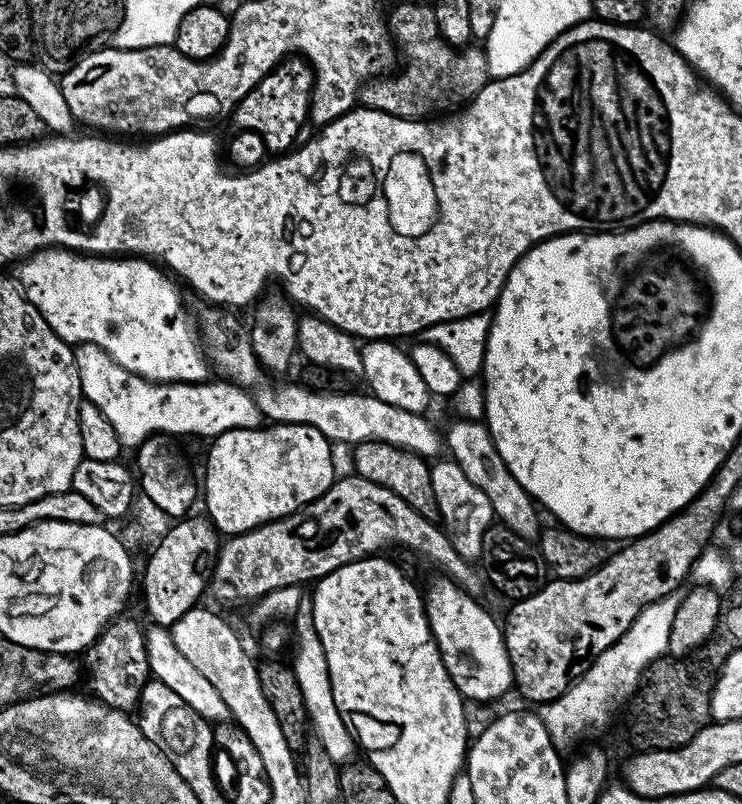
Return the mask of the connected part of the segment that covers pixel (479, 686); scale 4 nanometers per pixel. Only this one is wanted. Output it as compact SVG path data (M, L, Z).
M447 586L443 591L433 589L426 596L428 624L446 670L465 701L496 702L508 687L513 687L511 662L501 625L496 625L495 618L476 600L475 595L456 586Z

